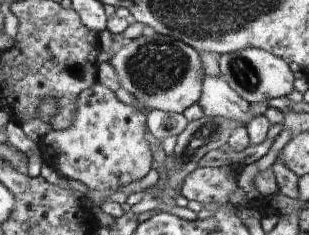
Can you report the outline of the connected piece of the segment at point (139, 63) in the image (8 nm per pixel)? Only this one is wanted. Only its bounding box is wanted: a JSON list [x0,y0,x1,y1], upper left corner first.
[109,33,206,114]

